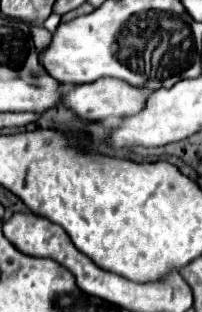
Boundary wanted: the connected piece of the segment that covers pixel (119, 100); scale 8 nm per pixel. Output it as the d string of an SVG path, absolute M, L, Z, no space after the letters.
M102 77L102 79L94 81L94 83L72 87L70 91L64 93L62 103L82 119L102 121L106 117L128 117L128 115L140 113L144 109L146 99L148 99L148 95L144 93L144 89L132 87L130 83L124 83L120 79L114 79L114 77Z

